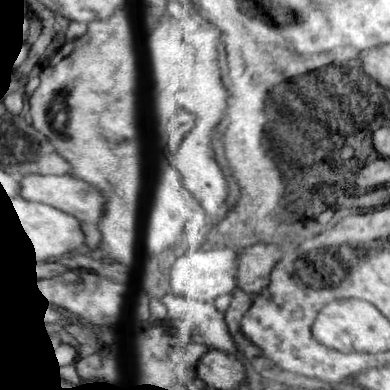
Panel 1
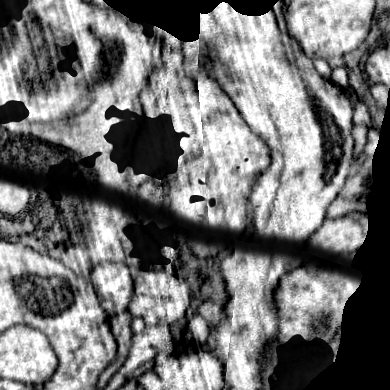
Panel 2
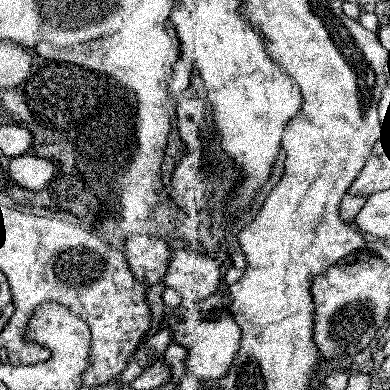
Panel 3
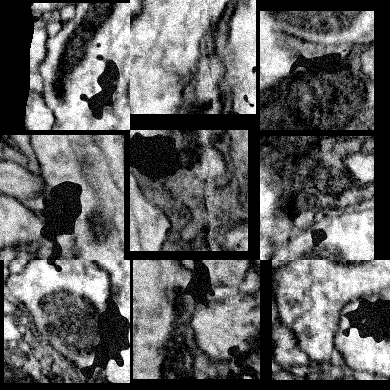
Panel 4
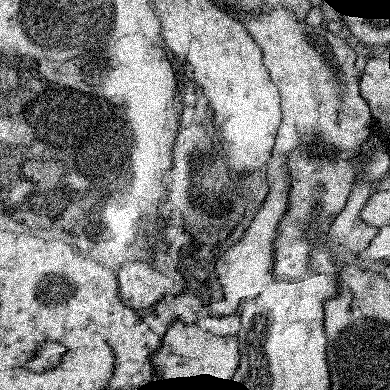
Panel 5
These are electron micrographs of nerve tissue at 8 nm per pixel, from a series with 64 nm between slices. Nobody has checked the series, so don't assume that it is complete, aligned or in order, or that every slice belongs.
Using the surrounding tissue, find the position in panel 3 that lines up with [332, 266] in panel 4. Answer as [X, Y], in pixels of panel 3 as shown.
[99, 284]

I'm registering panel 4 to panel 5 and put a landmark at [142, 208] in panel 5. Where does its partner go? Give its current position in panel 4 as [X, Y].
[243, 167]

